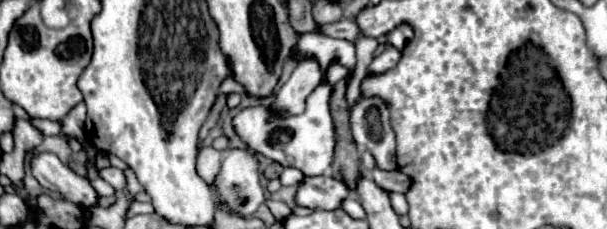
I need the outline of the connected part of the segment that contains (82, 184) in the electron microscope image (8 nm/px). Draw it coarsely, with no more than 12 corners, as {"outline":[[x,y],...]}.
{"outline":[[47,151],[31,157],[33,177],[81,207],[95,205],[97,193]]}

